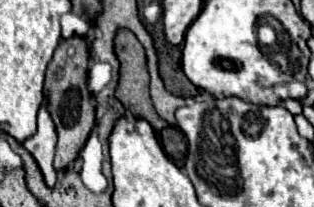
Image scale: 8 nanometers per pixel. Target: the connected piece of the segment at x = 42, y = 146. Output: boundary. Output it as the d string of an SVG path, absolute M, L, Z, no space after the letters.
M45 105L39 109L37 115L37 133L29 137L23 147L33 155L33 159L39 165L39 171L45 179L47 187L55 185L55 169L53 169L53 155L55 155L55 143L57 143L57 133L53 127L53 121L45 109Z

